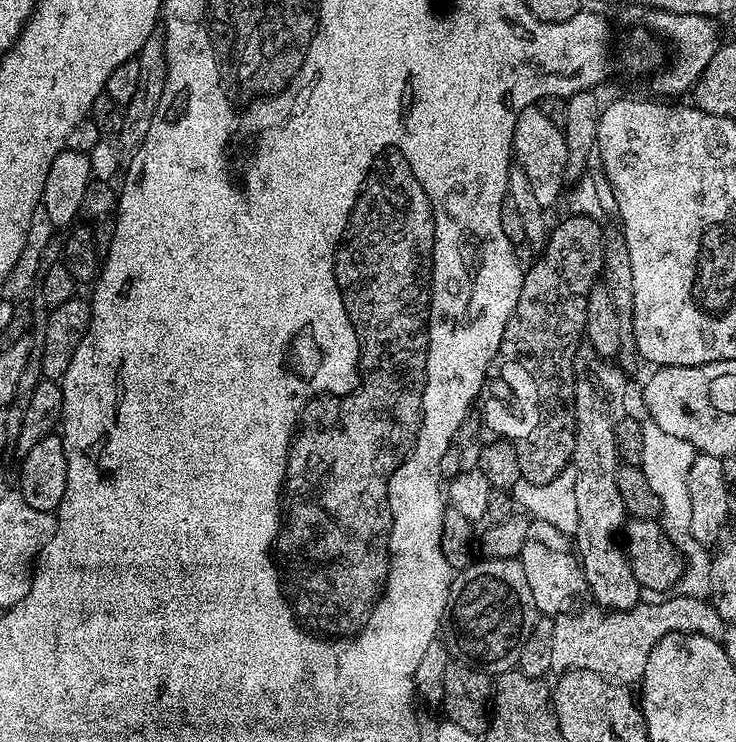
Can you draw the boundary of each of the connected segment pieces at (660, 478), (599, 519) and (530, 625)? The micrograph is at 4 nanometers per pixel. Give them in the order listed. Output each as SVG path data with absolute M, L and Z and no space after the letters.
M651 422L644 424L642 430L642 462L638 467L646 474L646 482L650 482L650 490L658 494L658 502L662 502L660 520L664 533L673 540L676 547L684 553L685 566L682 578L675 586L675 591L686 598L708 600L710 590L710 556L705 545L699 544L690 530L690 490L686 486L686 478L690 474L690 466L694 466L694 458L698 455L690 442L682 442L682 438L674 438L674 434L666 434L658 425Z
M581 346L576 351L574 374L576 433L571 467L578 470L578 482L574 485L578 501L578 530L574 534L574 548L584 570L587 591L592 591L596 599L593 601L605 610L627 612L642 600L642 589L634 578L634 570L628 565L627 551L618 539L626 523L626 513L622 494L618 494L622 461L616 449L616 431L618 422L622 422L622 418L630 412L628 380L616 362L599 356L589 346Z
M480 558L477 564L476 561L469 563L468 567L459 569L452 577L452 585L448 588L448 601L444 607L442 643L448 649L449 657L479 668L481 672L489 674L510 672L520 663L522 646L526 646L526 638L530 638L530 630L534 630L537 615L534 597L519 559Z

